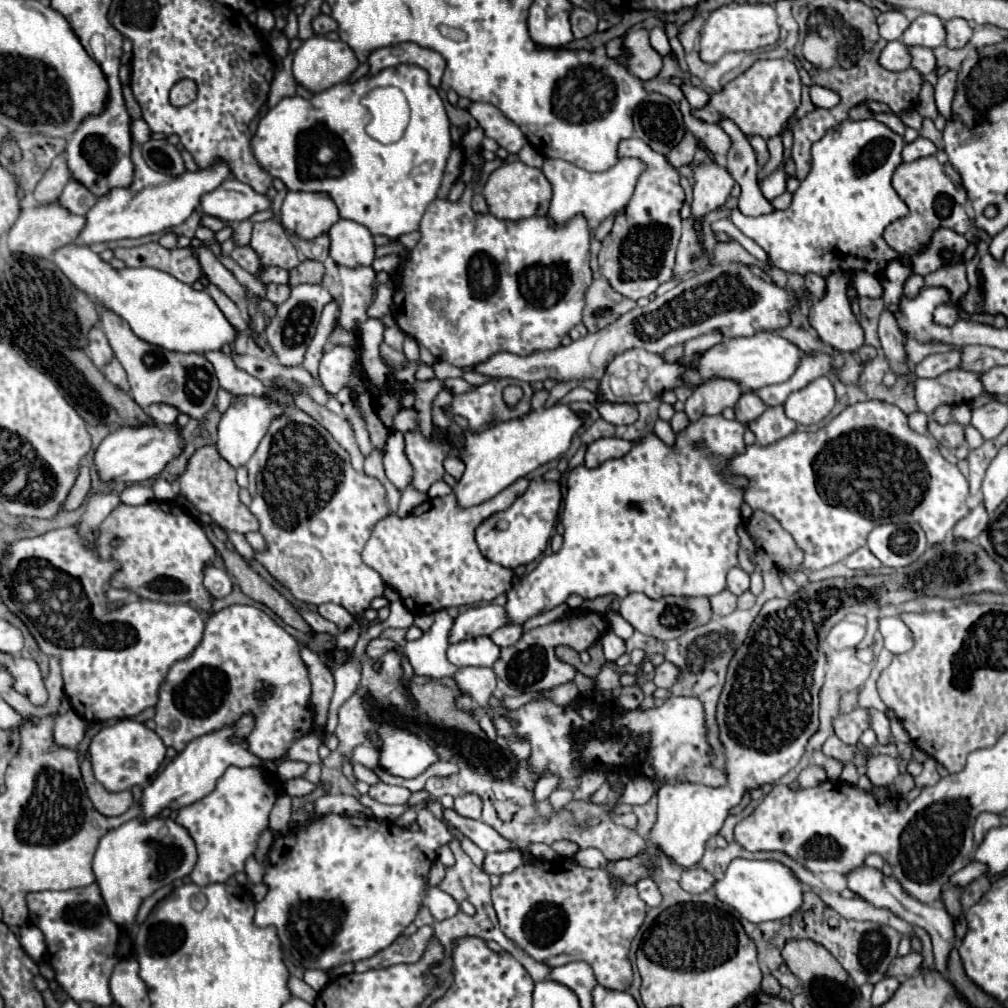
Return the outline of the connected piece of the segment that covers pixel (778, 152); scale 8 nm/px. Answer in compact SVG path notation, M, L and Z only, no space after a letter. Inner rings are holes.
M789 119L787 122L787 126L783 129L783 132L779 134L779 136L775 136L770 138L767 141L767 147L770 153L770 159L767 164L758 172L757 180L760 184L766 176L775 171L779 165L781 165L784 161L784 147L782 143L783 134L786 130L792 128L792 119Z

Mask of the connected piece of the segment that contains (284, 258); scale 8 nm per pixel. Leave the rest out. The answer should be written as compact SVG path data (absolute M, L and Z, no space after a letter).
M273 218L257 222L253 226L251 246L261 256L261 262L265 266L279 266L285 270L293 270L299 264L293 242L289 240L281 224Z

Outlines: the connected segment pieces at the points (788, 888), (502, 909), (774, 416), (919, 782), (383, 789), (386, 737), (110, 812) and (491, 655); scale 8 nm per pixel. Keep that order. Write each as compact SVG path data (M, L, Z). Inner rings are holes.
M735 858L725 870L723 878L715 882L717 898L739 910L749 922L761 924L769 920L783 920L803 906L803 884L779 860L743 860Z
M555 858L549 862L539 860L533 864L523 864L513 872L503 874L501 884L491 888L491 898L501 930L529 956L545 962L547 966L563 966L569 960L585 960L593 964L595 978L601 986L609 990L629 990L633 982L629 948L645 920L645 902L639 898L635 886L609 886L609 876L603 868L589 870L579 866L573 858Z
M783 406L767 408L755 422L749 424L749 430L757 436L759 446L769 446L795 432L795 428L797 424L785 416Z
M931 763L923 764L922 773L914 778L916 787L925 788L927 786L933 786L940 780L940 776L937 774L935 765Z
M379 782L369 788L369 796L381 804L405 804L411 792L401 786L389 786L389 784Z
M381 724L377 732L383 740L381 768L393 776L417 778L431 764L439 762L439 756L427 738L393 728L391 724Z
M83 760L81 762L81 772L83 772L83 780L87 786L87 794L93 802L93 806L103 814L103 816L119 816L123 812L127 812L135 800L133 794L129 790L123 792L107 792L95 778L91 772L91 762Z
M475 638L475 640L463 640L447 650L447 658L455 666L493 666L493 662L499 658L499 646L491 638Z

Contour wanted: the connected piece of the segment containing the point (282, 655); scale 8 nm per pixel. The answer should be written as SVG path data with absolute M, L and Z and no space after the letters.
M229 606L229 608L217 612L217 614L213 614L213 616L209 618L209 622L207 622L207 626L205 626L205 632L203 632L203 640L201 640L199 646L193 650L193 654L187 656L187 658L183 658L183 660L179 660L179 662L175 662L175 664L171 666L171 670L169 670L169 674L167 674L167 678L165 678L165 682L163 682L161 688L159 688L159 702L157 702L155 710L157 710L157 714L155 714L155 724L157 724L155 732L159 734L159 738L163 740L163 744L165 744L165 746L171 744L171 746L177 750L177 754L183 752L185 744L189 744L191 740L195 740L195 738L199 738L199 736L205 736L207 732L215 732L215 730L219 730L219 728L227 728L227 726L235 724L235 720L239 720L241 716L251 714L251 716L255 718L255 726L253 726L253 730L249 732L249 736L245 738L245 742L247 742L249 752L253 752L261 762L279 762L279 760L285 760L287 754L289 754L289 748L291 748L299 738L311 734L311 732L313 732L313 724L315 724L315 710L311 708L311 680L309 680L309 676L307 676L307 666L303 664L303 660L301 660L301 656L299 656L299 646L297 646L295 638L289 636L281 626L277 626L265 612L261 612L259 608L253 608L253 606Z

